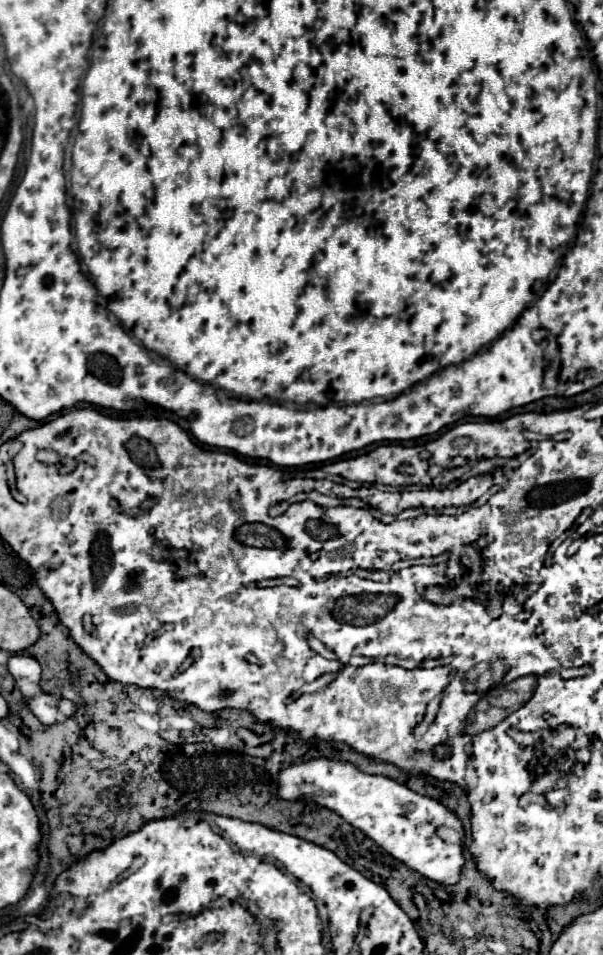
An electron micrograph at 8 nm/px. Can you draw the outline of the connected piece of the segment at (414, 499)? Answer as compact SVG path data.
M425 488L414 491L403 490L399 494L402 495L401 510L414 507L436 507L435 509L442 509L447 501L447 495L444 489L442 491L437 489L435 490L434 488Z

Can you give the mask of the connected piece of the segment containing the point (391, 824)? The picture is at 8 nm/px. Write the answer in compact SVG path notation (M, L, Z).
M309 760L289 766L279 772L277 794L285 800L299 796L319 806L327 806L343 816L351 826L363 830L375 844L389 852L399 862L417 870L425 878L439 884L455 884L463 866L463 826L459 818L443 804L421 796L407 786L385 776L369 776L359 772L347 762L335 760Z

